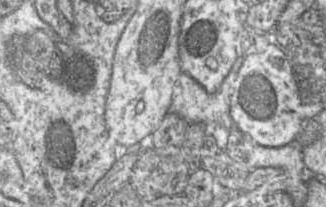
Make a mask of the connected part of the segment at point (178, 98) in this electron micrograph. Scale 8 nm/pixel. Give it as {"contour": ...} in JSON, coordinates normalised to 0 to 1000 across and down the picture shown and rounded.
{"contour":[[[748,271],[724,285],[660,449],[635,444],[586,367],[555,348],[531,430],[518,536],[546,551],[580,599],[672,599],[696,628],[730,623],[706,556],[706,478],[745,290]]]}

